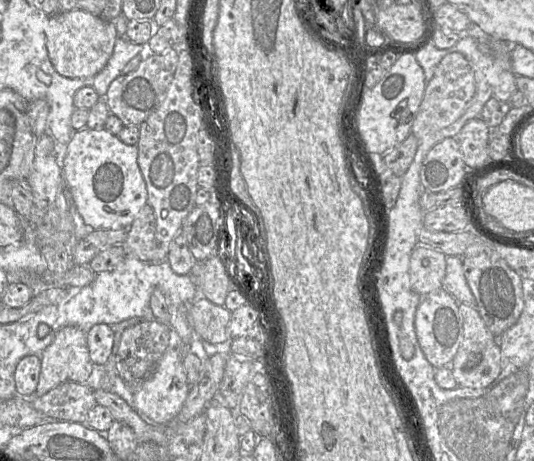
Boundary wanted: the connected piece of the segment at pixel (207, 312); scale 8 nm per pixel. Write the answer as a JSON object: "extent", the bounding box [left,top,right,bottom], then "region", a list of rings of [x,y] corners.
{"extent":[188,297,232,344],"region":[[[195,297],[188,310],[189,322],[196,334],[212,344],[232,341],[229,335],[231,311],[206,297]]]}

